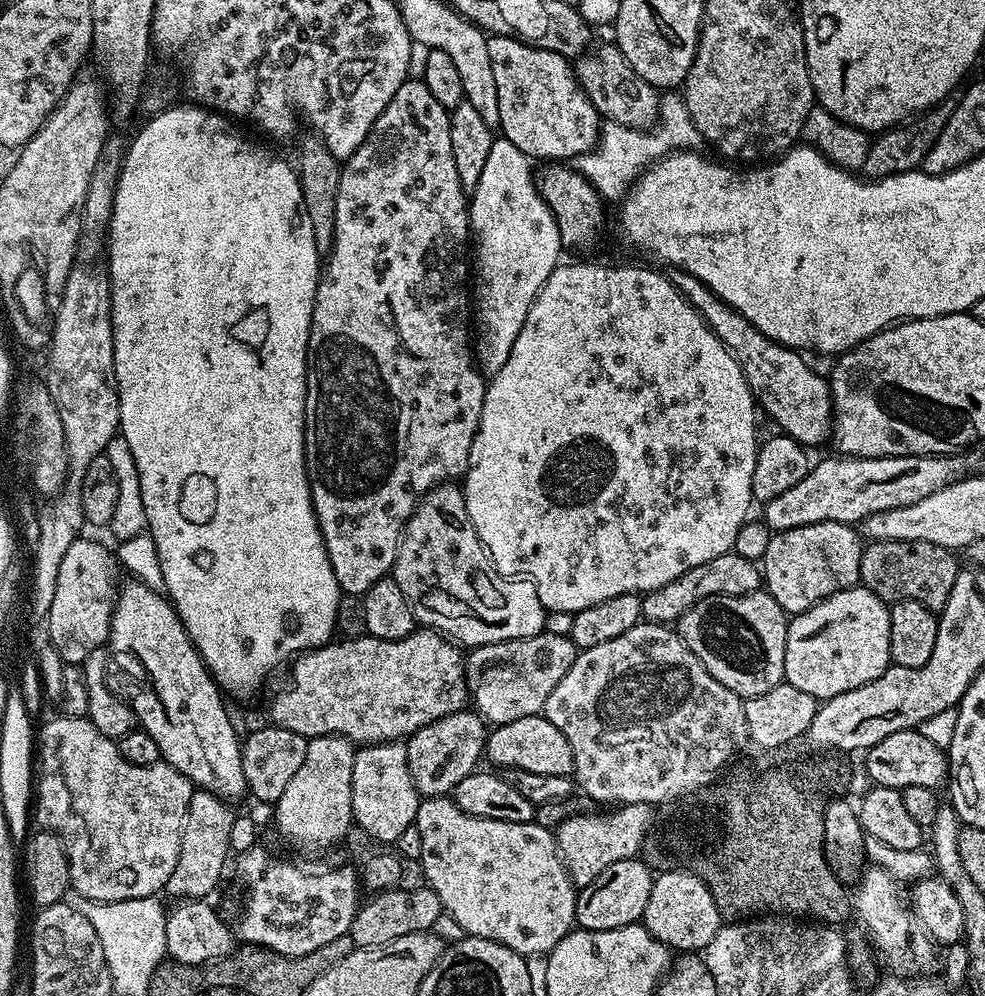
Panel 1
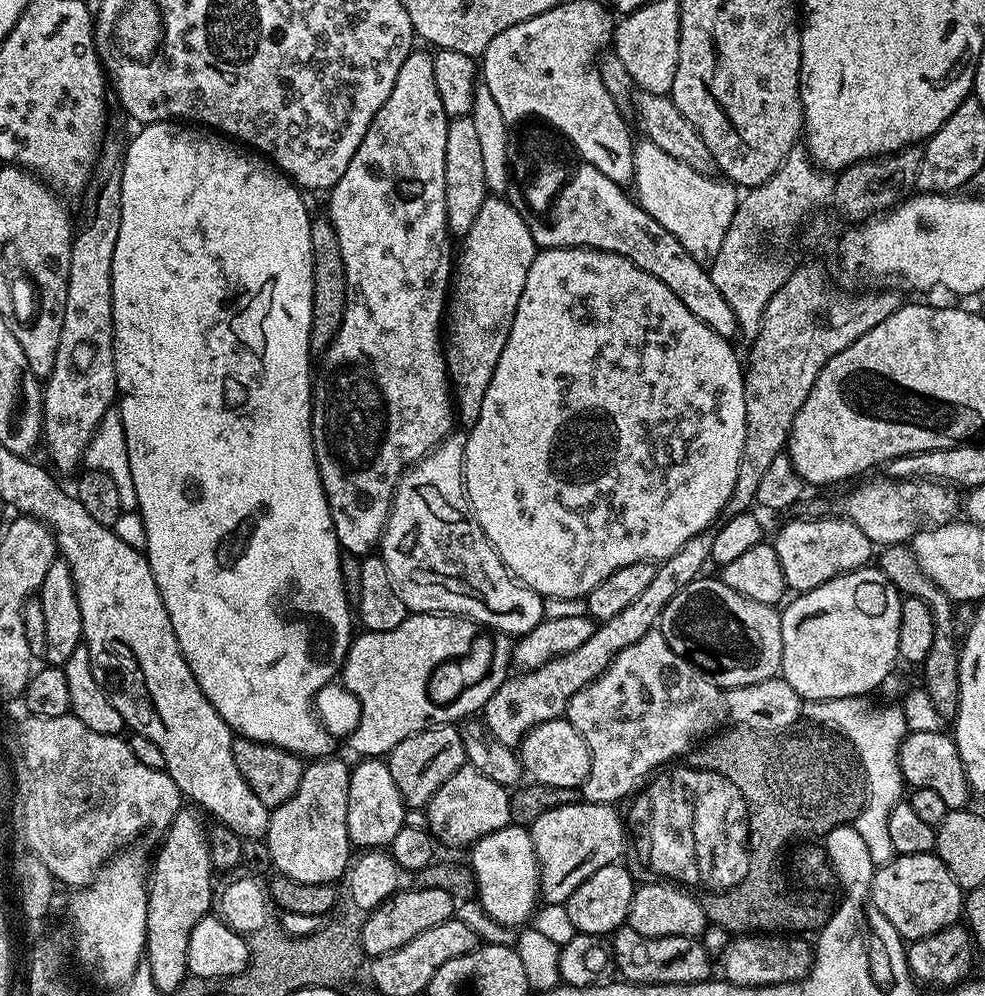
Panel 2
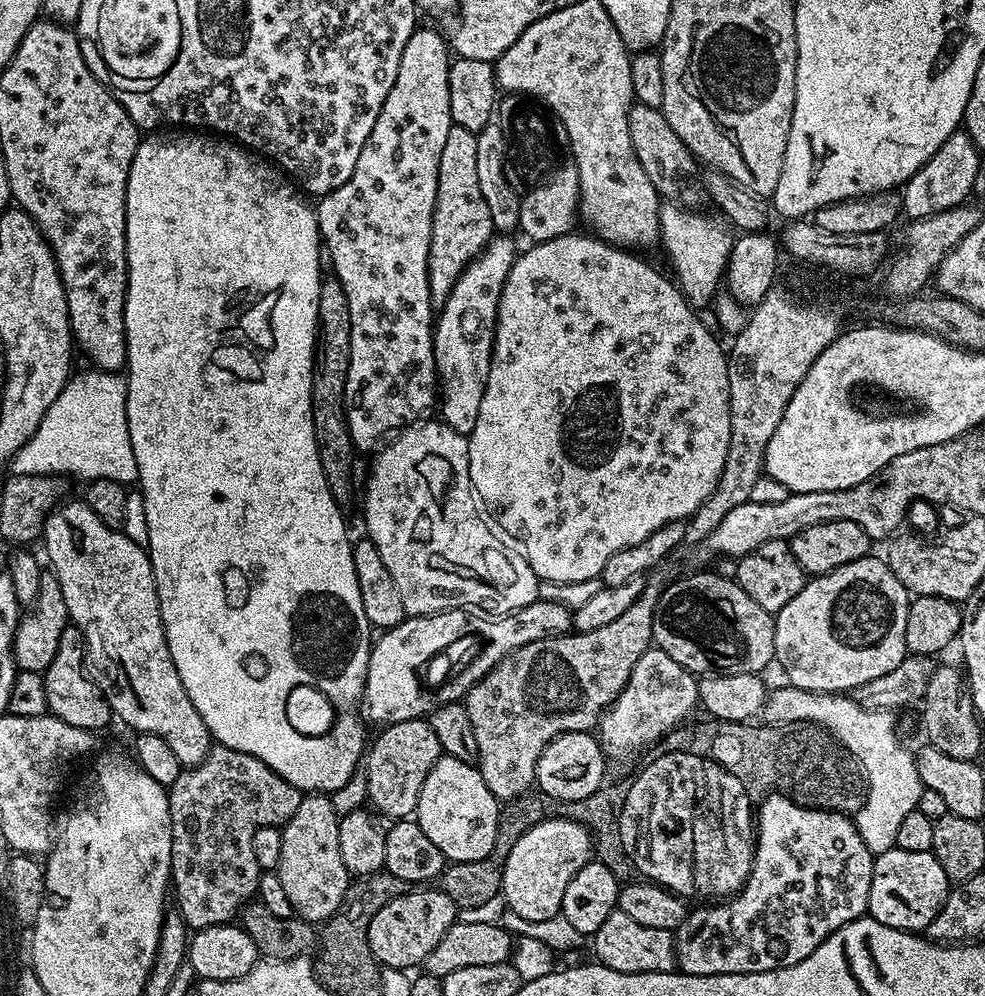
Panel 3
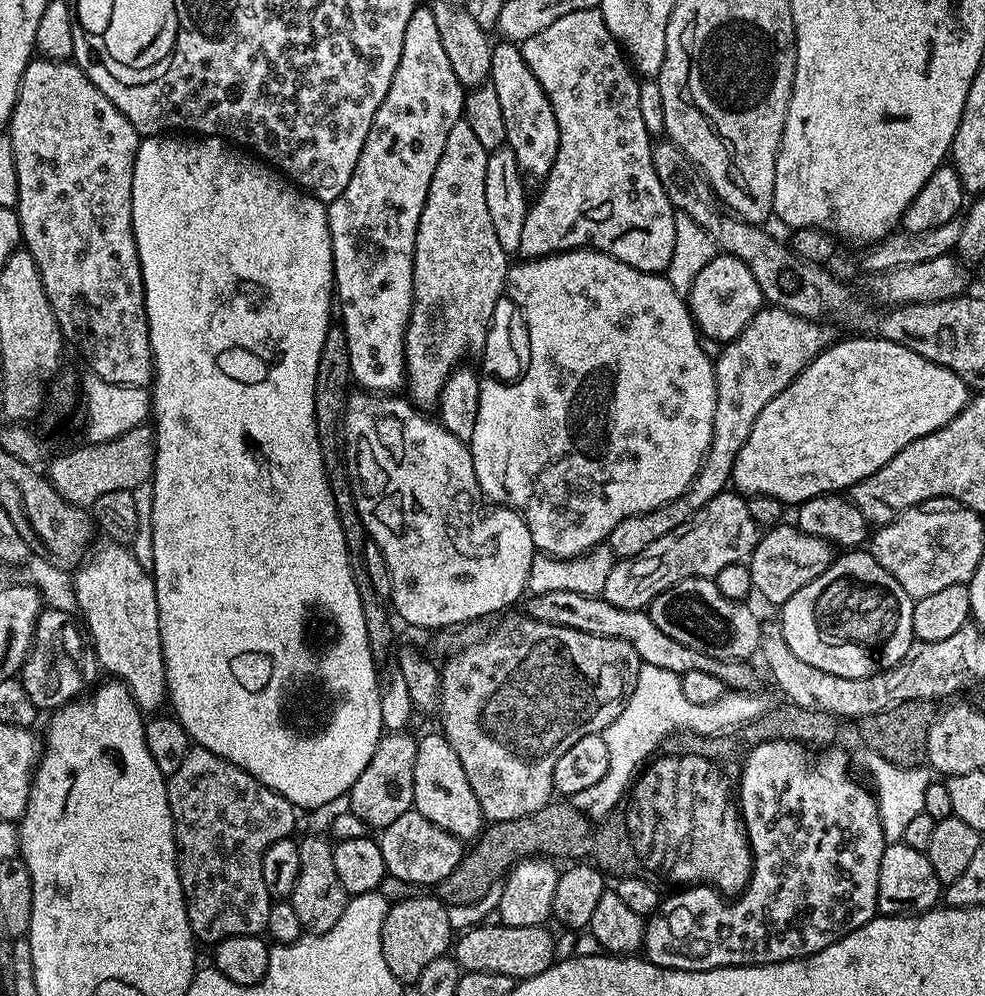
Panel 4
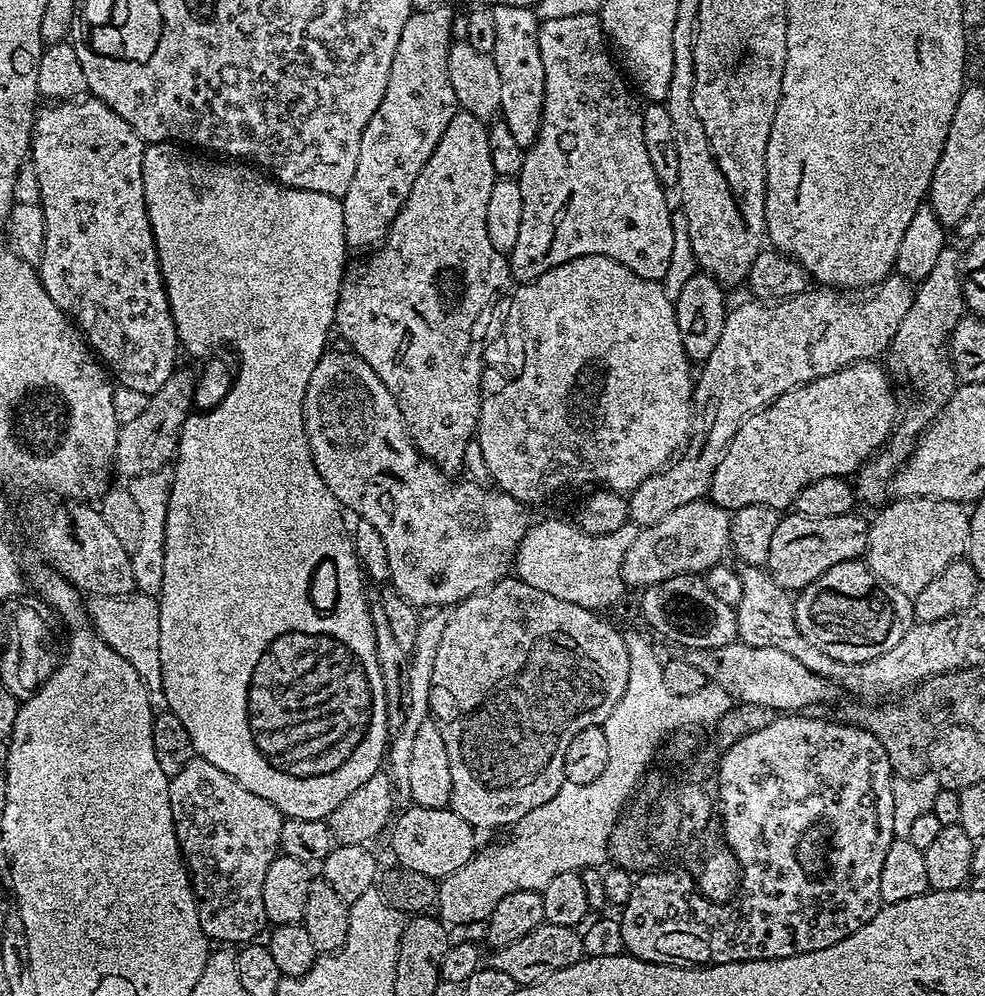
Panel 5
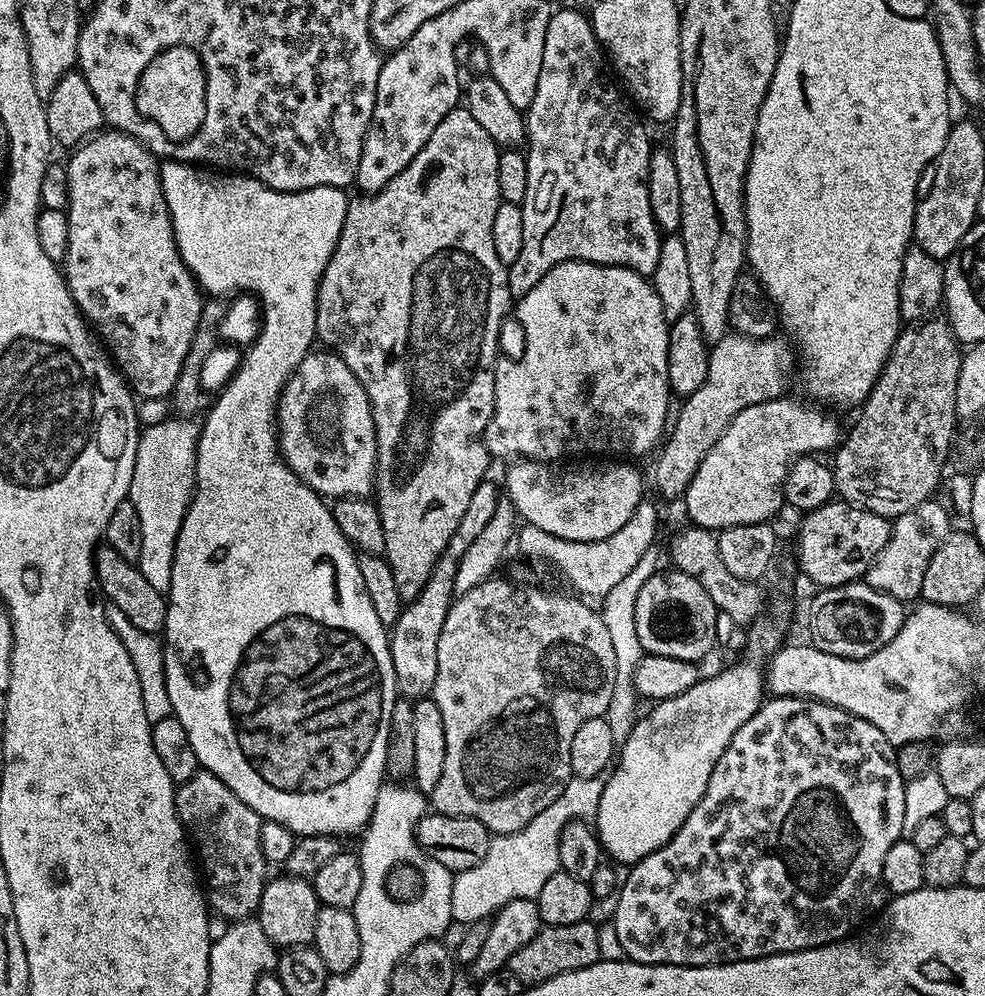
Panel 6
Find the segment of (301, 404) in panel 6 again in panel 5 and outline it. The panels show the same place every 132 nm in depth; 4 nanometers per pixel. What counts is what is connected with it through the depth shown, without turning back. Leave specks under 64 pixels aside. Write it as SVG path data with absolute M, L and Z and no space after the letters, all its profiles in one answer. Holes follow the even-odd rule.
M351 350L343 351L325 351L324 356L314 366L314 374L310 374L310 382L306 386L304 429L306 430L306 438L310 442L310 454L314 458L314 466L326 482L328 489L334 494L336 501L349 513L357 512L355 515L359 519L370 522L370 526L374 526L374 530L378 530L378 534L382 534L382 538L386 542L386 554L390 554L391 587L402 593L411 604L416 605L417 609L435 610L455 606L460 601L470 598L476 592L482 591L483 588L489 588L490 585L497 584L499 580L505 579L513 567L518 546L522 542L526 530L530 527L530 520L524 517L525 505L512 496L507 496L505 492L493 490L483 484L473 483L468 478L456 480L451 484L448 481L451 479L441 472L435 464L423 459L417 452L416 447L412 445L412 439L408 436L404 419L396 405L396 399L392 397L390 390L386 390L386 386L382 386L382 378L378 378L378 374L374 374L374 370L370 366L366 366L362 357L356 355L355 352Z

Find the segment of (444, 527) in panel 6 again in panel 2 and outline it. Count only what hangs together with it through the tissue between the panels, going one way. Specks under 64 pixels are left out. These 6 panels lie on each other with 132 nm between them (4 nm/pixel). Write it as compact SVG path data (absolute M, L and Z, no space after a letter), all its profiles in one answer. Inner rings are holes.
M471 115L454 116L446 130L446 222L453 237L462 238L474 226L478 210L490 193L486 186L486 170L482 163L482 146Z

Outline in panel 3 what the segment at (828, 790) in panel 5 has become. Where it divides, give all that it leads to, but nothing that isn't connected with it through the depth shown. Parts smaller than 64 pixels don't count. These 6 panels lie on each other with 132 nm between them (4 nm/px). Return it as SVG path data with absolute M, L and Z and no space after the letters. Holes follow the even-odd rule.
M768 794L758 804L754 843L756 857L752 859L748 883L727 902L716 902L713 908L700 908L697 912L689 911L675 929L679 971L691 976L717 976L794 966L814 954L830 934L867 913L874 853L862 842L862 834L858 834L851 815L803 808L788 796Z

